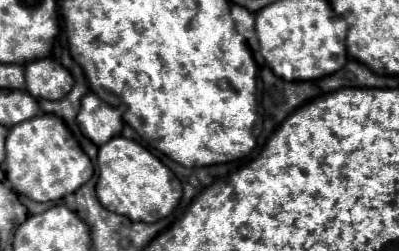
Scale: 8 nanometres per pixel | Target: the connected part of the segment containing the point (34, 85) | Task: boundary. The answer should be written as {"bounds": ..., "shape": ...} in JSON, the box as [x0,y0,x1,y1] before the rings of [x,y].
{"bounds":[25,59,73,99],"shape":[[[39,59],[25,65],[25,81],[27,91],[35,99],[63,99],[71,87],[73,77],[71,73],[55,59]]]}

